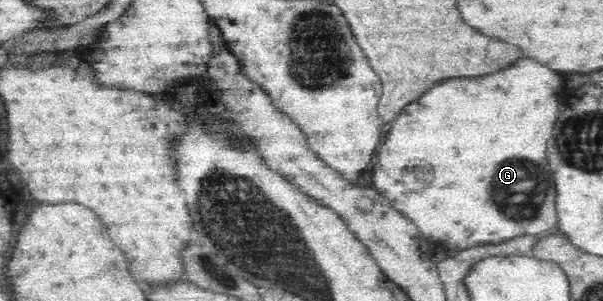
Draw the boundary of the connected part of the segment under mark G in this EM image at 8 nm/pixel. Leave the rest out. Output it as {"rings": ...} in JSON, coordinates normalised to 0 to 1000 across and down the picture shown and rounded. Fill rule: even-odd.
{"rings":[[[864,186],[837,233],[808,252],[745,259],[718,286],[695,339],[682,339],[668,359],[642,465],[629,492],[625,545],[619,558],[624,631],[695,757],[703,794],[730,811],[730,824],[740,834],[755,831],[760,841],[784,817],[828,811],[857,784],[897,784],[922,767],[920,611],[904,505],[907,465],[914,458],[927,385],[927,329],[937,292],[927,259],[930,252],[924,239]],[[701,525],[715,532],[728,571],[728,598],[711,598],[705,625],[698,605]],[[678,585],[685,598],[692,591],[688,618],[672,605]],[[761,658],[768,658],[768,684],[778,684],[778,704],[774,691],[755,691],[761,684]],[[721,664],[728,671],[725,691],[718,691]],[[761,711],[771,724],[778,711],[781,738],[755,738]]]}

